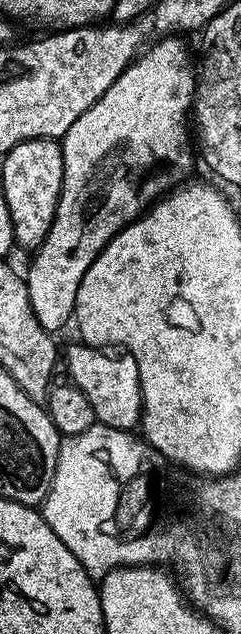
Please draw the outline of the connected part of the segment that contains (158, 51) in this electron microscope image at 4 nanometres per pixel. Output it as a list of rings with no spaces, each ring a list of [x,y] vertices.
[[[162,37],[157,40],[153,45],[147,46],[145,50],[139,54],[138,58],[134,60],[134,62],[127,65],[124,69],[124,73],[120,73],[120,77],[116,77],[116,81],[112,81],[112,89],[108,89],[108,93],[104,93],[104,97],[100,97],[96,101],[96,105],[92,105],[85,111],[84,113],[80,113],[80,117],[76,117],[76,121],[72,121],[72,129],[68,129],[68,133],[62,136],[60,140],[60,146],[62,149],[62,160],[64,161],[64,177],[62,178],[62,192],[60,193],[60,197],[58,198],[58,208],[56,209],[56,213],[54,214],[54,220],[52,221],[52,225],[48,229],[48,233],[46,234],[46,240],[40,244],[38,248],[33,252],[34,260],[30,263],[30,272],[25,272],[24,278],[26,281],[26,288],[28,289],[28,297],[32,301],[32,309],[36,313],[36,321],[40,321],[40,325],[46,331],[51,333],[57,333],[58,330],[61,329],[62,326],[65,325],[66,322],[71,322],[74,319],[74,306],[76,305],[76,293],[80,289],[80,281],[84,281],[84,273],[86,270],[92,265],[92,261],[100,254],[100,252],[108,245],[108,241],[112,241],[112,237],[116,237],[123,231],[129,223],[133,223],[135,219],[138,218],[139,215],[143,214],[153,204],[155,201],[162,198],[163,195],[175,190],[183,181],[189,180],[191,178],[190,170],[194,167],[194,159],[196,163],[196,151],[190,148],[190,139],[192,143],[192,108],[194,106],[194,93],[196,90],[196,63],[190,60],[190,51],[185,47],[184,44],[181,43],[181,38],[178,37]]]

